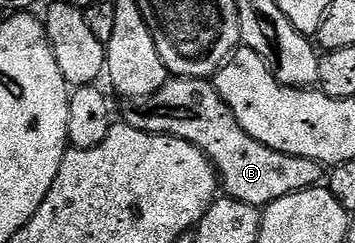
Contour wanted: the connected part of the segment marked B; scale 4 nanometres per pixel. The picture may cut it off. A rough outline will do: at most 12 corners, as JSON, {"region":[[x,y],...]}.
{"region":[[173,78],[123,122],[192,143],[227,198],[293,193],[286,156],[251,139],[211,82]]}

